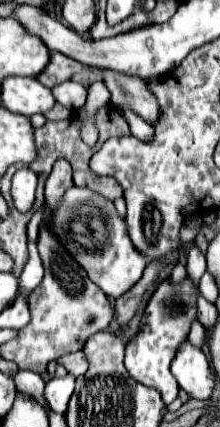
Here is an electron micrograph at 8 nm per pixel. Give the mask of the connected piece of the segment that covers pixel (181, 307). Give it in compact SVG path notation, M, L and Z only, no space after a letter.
M166 279L164 283L160 283L160 287L154 291L154 295L148 301L140 333L126 347L124 365L126 365L128 373L132 377L138 377L138 381L144 385L160 387L162 401L166 405L170 405L178 395L178 383L176 383L174 375L170 375L170 361L172 361L178 345L186 339L190 321L194 317L196 317L196 291L192 287L192 281L186 279L182 285L174 287Z

